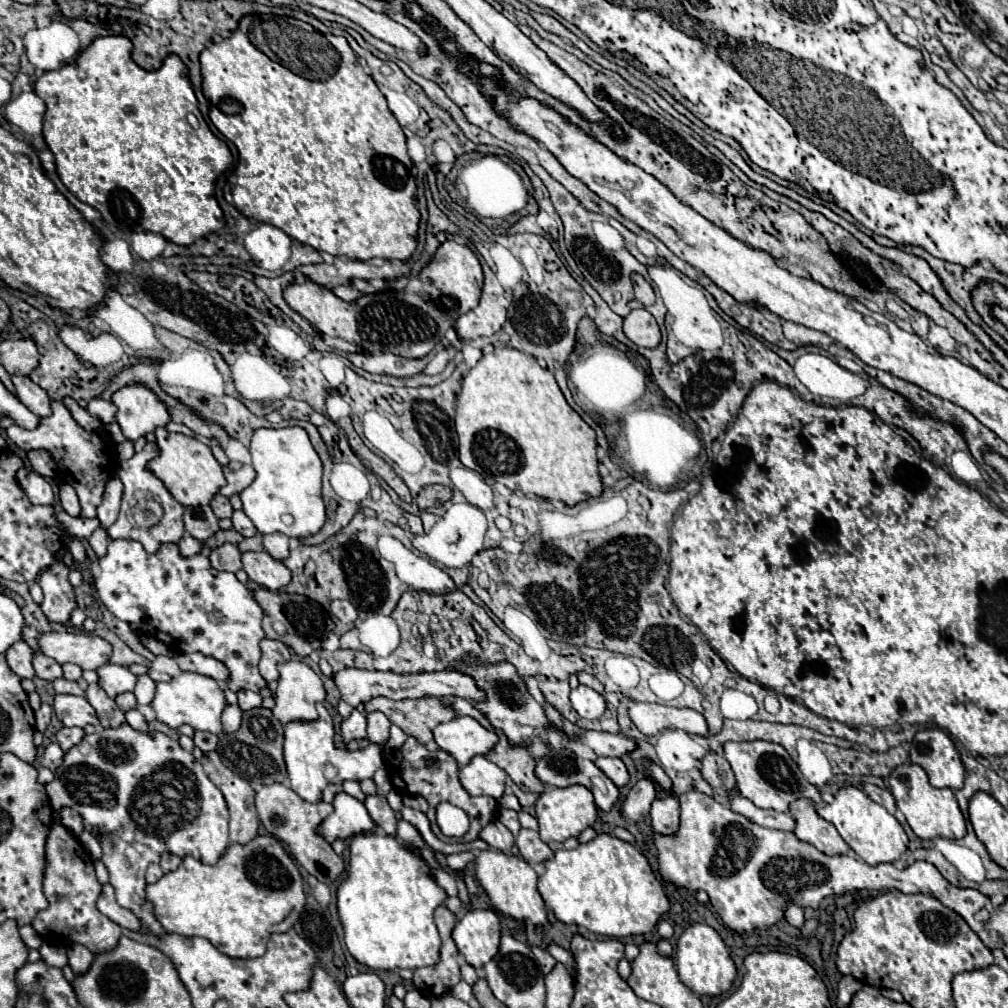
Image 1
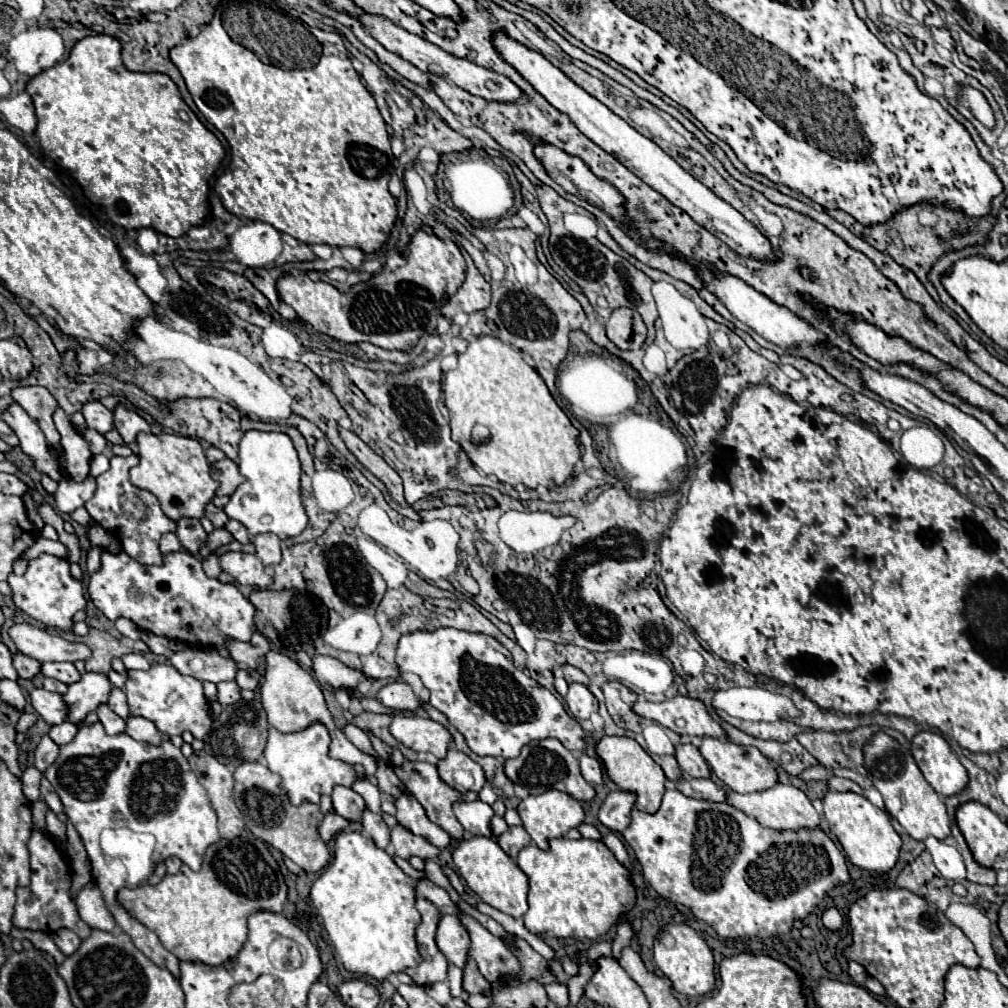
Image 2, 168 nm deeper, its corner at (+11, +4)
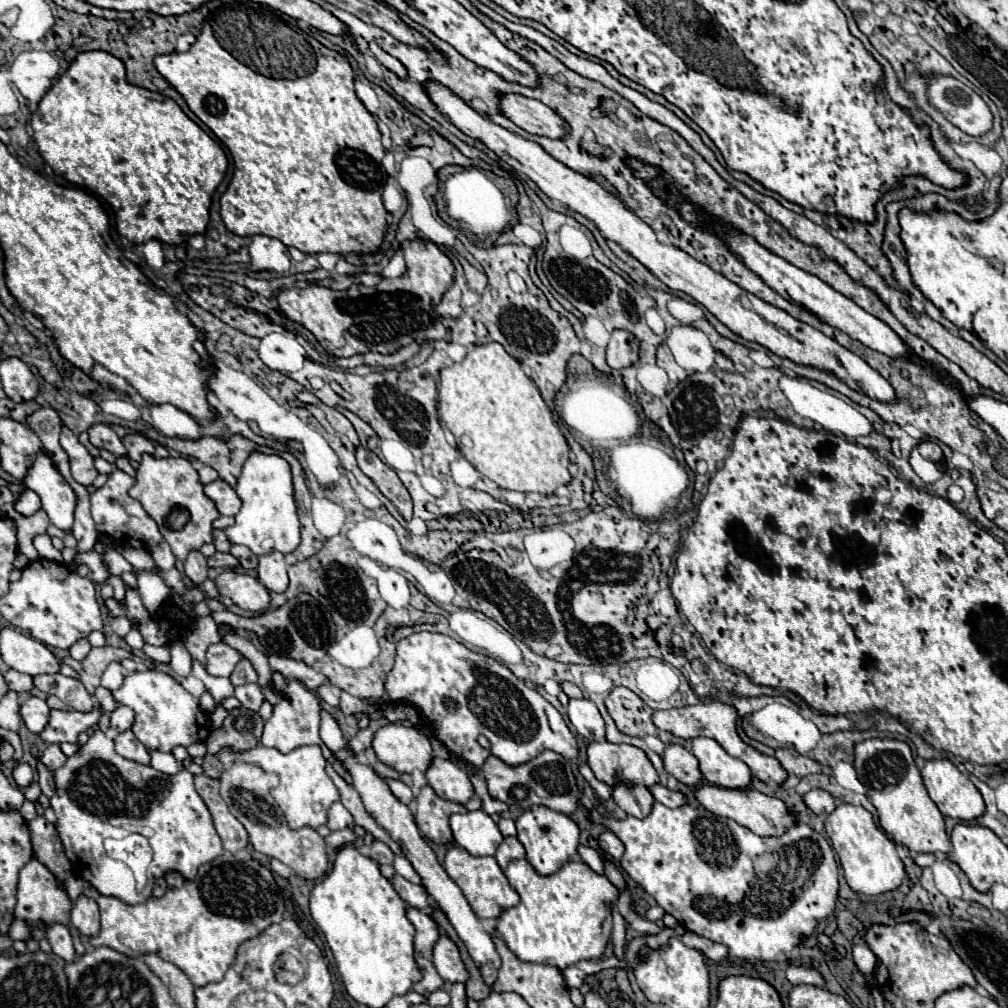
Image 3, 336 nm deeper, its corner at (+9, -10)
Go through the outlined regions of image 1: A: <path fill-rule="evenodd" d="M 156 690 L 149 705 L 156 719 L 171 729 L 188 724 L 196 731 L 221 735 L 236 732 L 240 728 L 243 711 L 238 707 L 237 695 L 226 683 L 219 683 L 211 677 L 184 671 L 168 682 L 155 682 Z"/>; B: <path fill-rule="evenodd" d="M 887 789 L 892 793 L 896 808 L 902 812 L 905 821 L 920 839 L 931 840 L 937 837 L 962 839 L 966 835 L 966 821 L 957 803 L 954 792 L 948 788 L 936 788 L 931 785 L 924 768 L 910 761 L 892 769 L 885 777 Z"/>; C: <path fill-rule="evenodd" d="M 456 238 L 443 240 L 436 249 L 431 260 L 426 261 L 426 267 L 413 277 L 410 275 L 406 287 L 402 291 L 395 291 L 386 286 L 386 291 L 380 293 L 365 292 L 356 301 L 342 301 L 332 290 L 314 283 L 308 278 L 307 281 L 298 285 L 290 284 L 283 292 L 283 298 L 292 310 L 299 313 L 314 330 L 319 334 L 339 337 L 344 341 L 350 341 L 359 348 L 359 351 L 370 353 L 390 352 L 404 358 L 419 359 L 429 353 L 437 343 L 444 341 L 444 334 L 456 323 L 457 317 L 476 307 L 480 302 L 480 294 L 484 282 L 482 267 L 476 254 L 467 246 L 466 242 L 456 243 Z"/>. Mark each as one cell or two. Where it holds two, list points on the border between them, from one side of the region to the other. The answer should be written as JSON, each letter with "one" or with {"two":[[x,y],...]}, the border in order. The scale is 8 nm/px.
{"A":{"two":[[220,683],[219,685],[226,704],[220,715],[220,722],[224,732]]},"B":"one","C":"one"}

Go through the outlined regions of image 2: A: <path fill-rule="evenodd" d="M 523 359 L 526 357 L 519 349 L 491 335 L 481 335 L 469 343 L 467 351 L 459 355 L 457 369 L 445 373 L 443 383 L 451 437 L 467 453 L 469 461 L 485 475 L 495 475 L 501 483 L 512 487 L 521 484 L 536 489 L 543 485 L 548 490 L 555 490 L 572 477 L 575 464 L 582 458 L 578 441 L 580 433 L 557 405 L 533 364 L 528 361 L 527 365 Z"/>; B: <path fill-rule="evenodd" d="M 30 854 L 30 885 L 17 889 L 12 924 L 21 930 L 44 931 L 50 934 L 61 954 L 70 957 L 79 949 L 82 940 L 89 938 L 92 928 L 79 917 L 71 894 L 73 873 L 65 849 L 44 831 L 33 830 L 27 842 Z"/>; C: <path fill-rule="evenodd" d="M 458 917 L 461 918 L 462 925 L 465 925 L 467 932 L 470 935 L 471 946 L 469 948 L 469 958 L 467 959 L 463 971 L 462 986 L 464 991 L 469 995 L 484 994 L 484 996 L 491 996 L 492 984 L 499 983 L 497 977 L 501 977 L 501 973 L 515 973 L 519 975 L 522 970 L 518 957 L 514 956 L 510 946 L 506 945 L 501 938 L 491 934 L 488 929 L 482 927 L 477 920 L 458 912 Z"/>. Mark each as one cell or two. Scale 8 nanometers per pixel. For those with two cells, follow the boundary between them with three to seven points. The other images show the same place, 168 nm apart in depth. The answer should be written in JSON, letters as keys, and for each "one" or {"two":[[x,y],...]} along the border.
{"A":"one","B":{"two":[[50,934],[59,928],[69,928],[82,939]]},"C":{"two":[[469,957],[474,961],[478,972],[491,984]]}}

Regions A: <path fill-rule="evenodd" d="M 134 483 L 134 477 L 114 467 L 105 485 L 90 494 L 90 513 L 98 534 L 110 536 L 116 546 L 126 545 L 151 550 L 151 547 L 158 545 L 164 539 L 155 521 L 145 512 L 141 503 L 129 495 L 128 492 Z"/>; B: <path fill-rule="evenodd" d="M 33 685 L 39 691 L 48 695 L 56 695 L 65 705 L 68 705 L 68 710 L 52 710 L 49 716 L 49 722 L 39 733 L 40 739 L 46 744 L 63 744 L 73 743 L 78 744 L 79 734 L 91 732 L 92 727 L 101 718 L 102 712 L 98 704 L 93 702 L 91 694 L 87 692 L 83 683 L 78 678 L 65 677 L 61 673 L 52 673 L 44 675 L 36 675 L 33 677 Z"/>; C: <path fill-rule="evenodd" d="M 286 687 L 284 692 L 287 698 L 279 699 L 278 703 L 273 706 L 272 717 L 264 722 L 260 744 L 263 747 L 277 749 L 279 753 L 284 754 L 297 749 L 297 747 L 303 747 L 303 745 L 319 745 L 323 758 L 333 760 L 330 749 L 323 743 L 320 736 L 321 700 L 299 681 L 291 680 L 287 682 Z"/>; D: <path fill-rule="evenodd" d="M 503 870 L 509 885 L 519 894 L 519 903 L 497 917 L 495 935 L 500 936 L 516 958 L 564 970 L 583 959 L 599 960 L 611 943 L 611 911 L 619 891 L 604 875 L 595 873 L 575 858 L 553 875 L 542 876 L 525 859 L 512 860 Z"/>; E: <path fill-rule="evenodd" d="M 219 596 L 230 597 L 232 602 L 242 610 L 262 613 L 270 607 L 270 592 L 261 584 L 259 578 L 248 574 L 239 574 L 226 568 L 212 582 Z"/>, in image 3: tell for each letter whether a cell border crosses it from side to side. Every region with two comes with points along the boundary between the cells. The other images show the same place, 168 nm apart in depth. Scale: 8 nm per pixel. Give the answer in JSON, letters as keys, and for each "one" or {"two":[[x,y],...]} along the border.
{"A":"one","B":{"two":[[95,704],[87,711],[69,709]]},"C":"one","D":"one","E":"one"}

